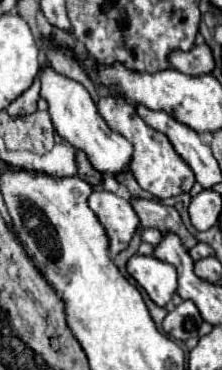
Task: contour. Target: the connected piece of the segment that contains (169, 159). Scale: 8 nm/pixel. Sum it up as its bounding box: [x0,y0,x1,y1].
[98,96,196,198]

